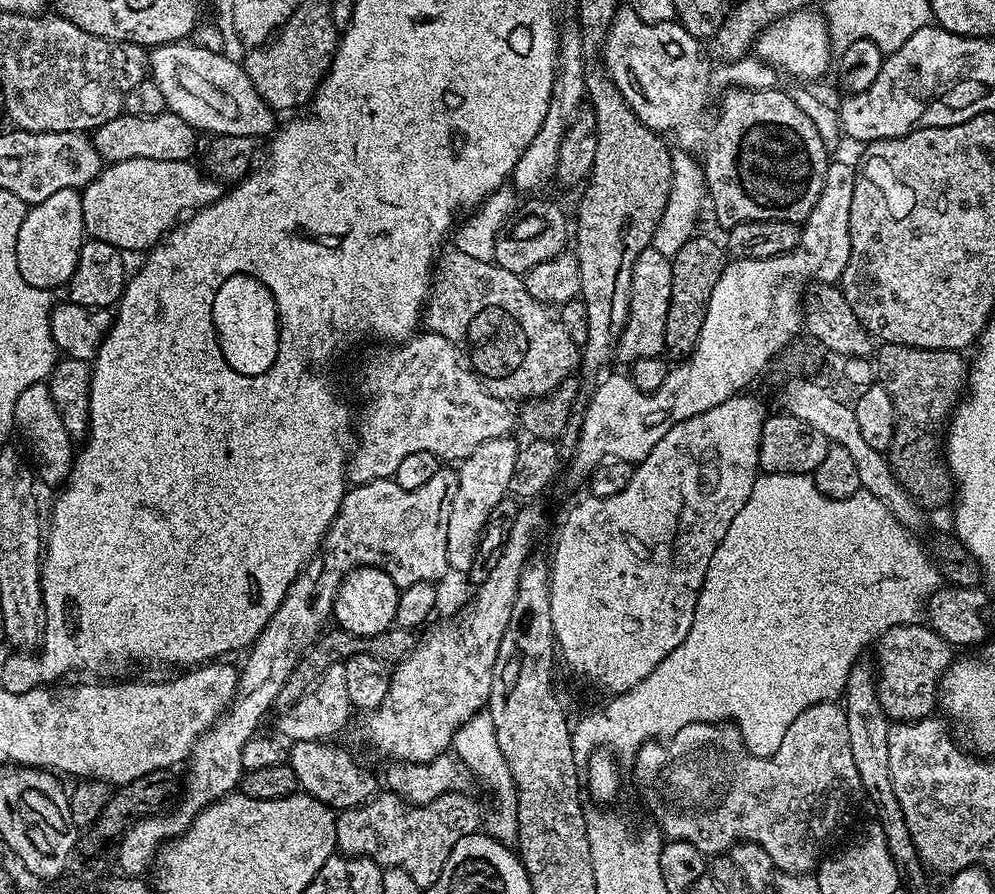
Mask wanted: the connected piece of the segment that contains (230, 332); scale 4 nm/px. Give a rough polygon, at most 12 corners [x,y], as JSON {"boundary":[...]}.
{"boundary":[[232,275],[211,314],[220,352],[256,377],[277,360],[279,312],[260,280]]}

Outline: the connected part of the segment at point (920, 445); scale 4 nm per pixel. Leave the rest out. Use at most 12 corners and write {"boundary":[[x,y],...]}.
{"boundary":[[955,348],[874,352],[894,404],[886,453],[924,510],[954,500],[946,419],[970,364]]}

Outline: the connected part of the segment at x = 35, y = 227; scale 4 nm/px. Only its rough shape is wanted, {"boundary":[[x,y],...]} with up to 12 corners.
{"boundary":[[80,192],[33,205],[15,257],[30,286],[73,276],[85,239]]}

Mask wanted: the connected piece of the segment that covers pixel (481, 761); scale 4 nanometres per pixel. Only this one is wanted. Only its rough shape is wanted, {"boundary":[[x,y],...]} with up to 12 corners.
{"boundary":[[477,713],[451,747],[492,791],[487,835],[515,845],[518,798],[494,718]]}

